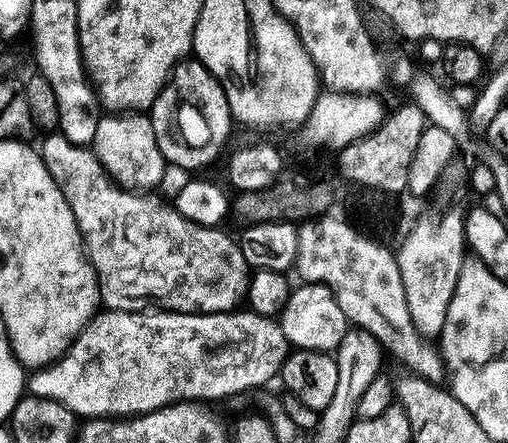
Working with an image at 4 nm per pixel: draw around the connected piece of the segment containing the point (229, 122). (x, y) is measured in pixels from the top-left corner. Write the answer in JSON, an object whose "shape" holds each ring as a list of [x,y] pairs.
{"shape":[[[186,59],[174,67],[169,82],[161,89],[161,94],[155,99],[153,108],[148,110],[151,127],[155,127],[155,143],[159,143],[159,151],[165,156],[170,166],[178,165],[181,169],[201,169],[209,165],[221,153],[221,148],[229,141],[229,128],[235,125],[233,116],[229,114],[227,95],[223,87],[207,71],[203,62],[196,59]]]}

